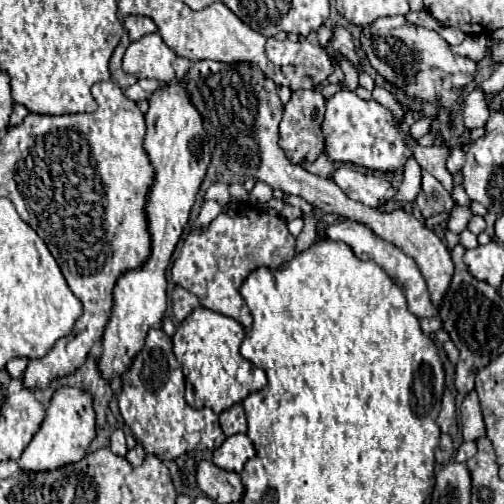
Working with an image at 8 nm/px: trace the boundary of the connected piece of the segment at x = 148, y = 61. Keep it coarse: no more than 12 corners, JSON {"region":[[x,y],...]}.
{"region":[[159,33],[133,41],[123,71],[171,83],[177,55]]}

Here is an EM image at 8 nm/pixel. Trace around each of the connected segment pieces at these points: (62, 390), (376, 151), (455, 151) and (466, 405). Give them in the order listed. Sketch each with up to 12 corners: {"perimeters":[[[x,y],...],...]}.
{"perimeters":[[[59,387],[19,457],[49,471],[85,457],[97,435],[93,395]],[[351,91],[327,99],[325,155],[379,171],[403,167],[403,137],[424,115],[395,125]],[[453,145],[447,171],[452,175],[465,164],[465,151],[461,145]],[[475,391],[461,405],[465,441],[485,437],[485,423]]]}

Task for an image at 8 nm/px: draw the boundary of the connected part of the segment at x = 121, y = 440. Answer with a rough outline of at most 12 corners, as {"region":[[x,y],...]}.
{"region":[[115,429],[111,435],[111,451],[125,455],[125,435],[123,429]]}

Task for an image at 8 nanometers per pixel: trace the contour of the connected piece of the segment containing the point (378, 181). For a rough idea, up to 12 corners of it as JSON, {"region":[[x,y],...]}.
{"region":[[339,167],[331,181],[369,207],[395,195],[387,179]]}

